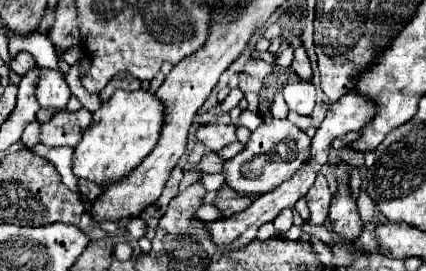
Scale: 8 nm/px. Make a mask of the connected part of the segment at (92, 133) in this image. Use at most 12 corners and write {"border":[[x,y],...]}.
{"border":[[117,89],[75,147],[73,173],[123,179],[153,151],[163,101]]}

